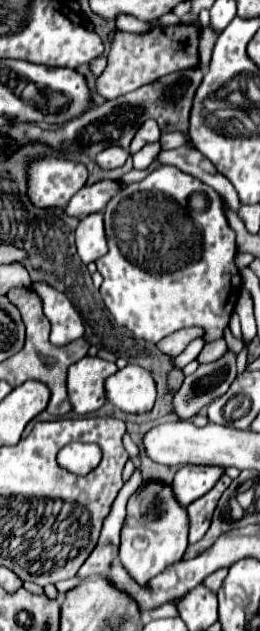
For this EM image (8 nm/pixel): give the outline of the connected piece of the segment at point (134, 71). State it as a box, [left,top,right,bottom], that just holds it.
[97,26,199,98]

